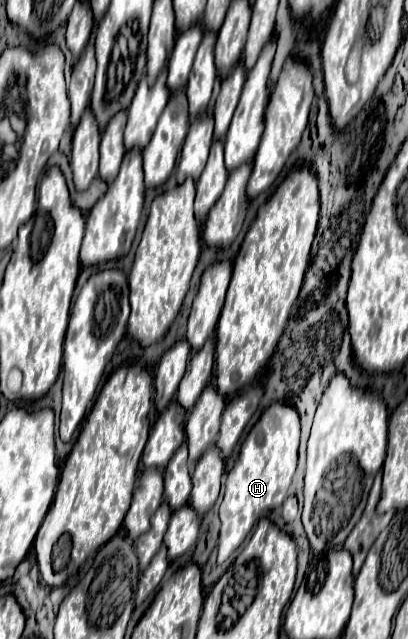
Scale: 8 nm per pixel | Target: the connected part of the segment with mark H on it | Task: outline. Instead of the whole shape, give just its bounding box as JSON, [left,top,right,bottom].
[218,403,300,563]

